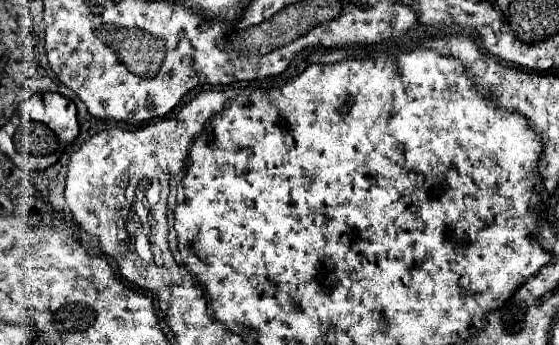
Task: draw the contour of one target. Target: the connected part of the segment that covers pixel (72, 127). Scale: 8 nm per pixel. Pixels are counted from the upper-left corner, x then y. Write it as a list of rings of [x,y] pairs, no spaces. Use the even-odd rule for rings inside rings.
[[[33,94],[29,100],[23,102],[19,110],[25,110],[31,120],[47,124],[55,134],[59,148],[67,148],[79,134],[77,108],[69,98],[61,94]]]

